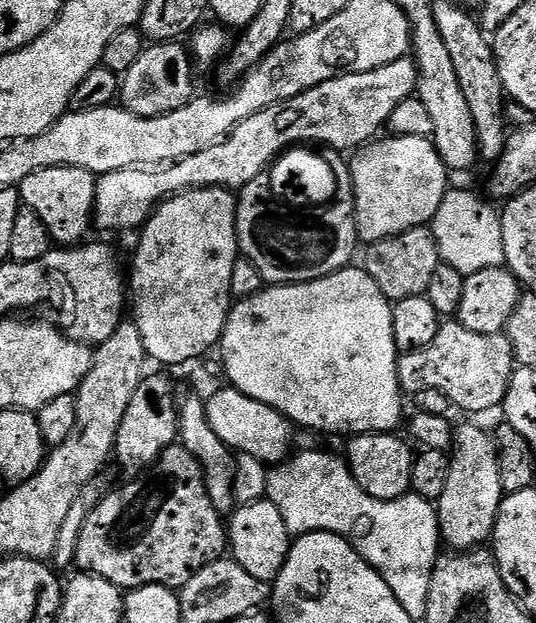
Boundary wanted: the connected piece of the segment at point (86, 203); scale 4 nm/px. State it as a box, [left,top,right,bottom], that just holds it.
[17,166,96,248]

